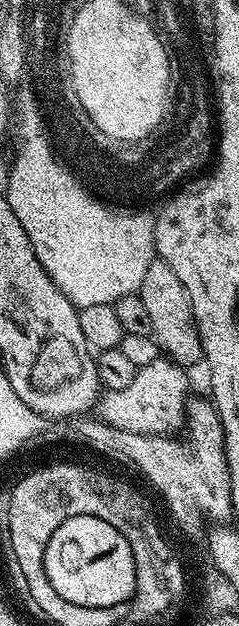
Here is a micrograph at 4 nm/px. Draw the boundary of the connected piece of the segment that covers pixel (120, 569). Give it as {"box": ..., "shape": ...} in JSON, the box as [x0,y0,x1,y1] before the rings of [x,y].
{"box":[44,515,135,607],"shape":[[[96,515],[70,516],[50,537],[44,554],[46,577],[50,577],[50,585],[58,589],[66,601],[74,601],[74,605],[87,607],[120,607],[127,604],[135,593],[132,587],[132,555],[128,555],[128,543],[112,531],[112,527],[104,527],[104,520],[96,523]]]}

